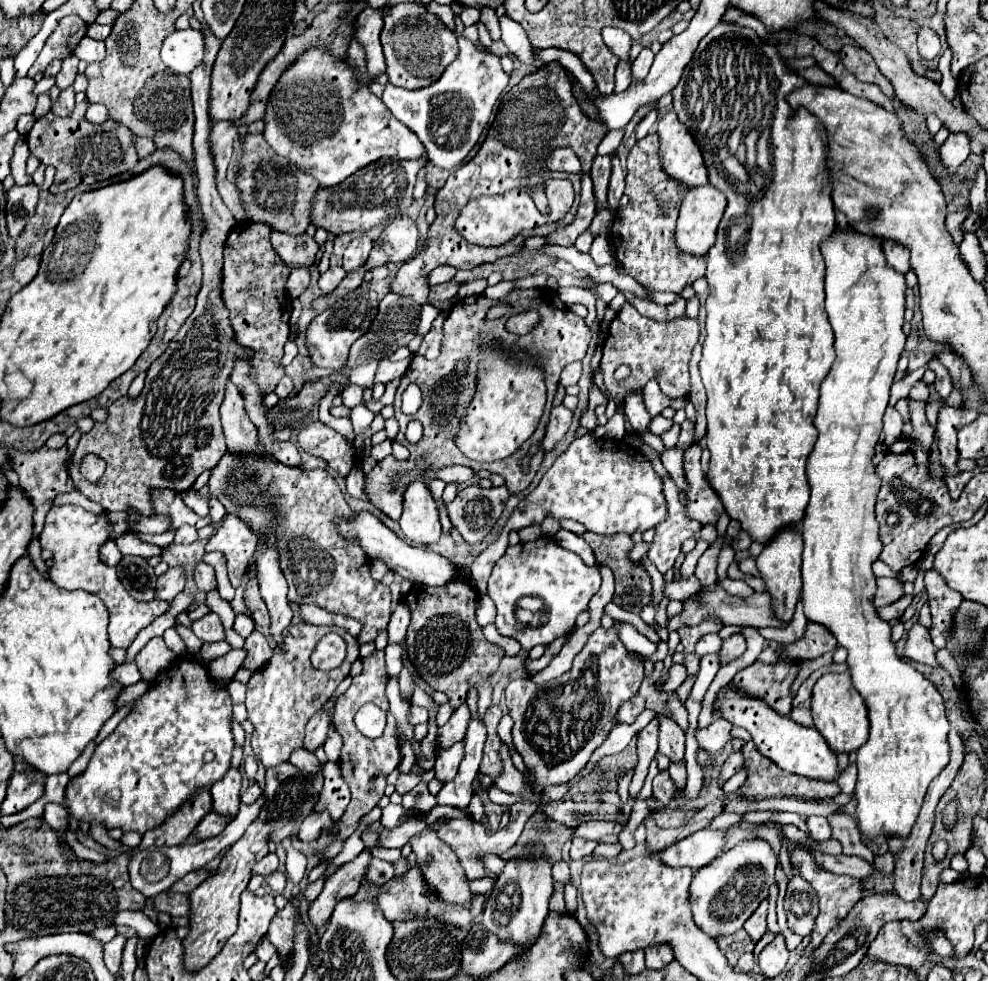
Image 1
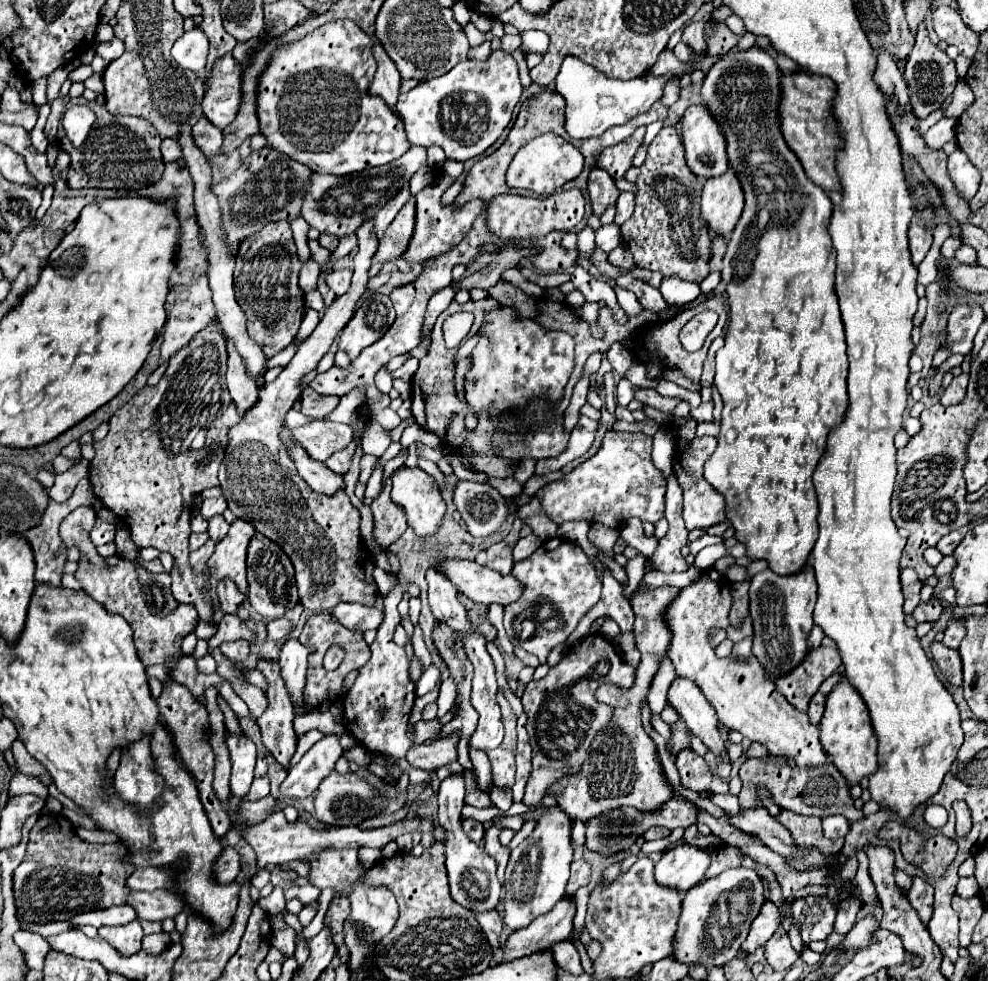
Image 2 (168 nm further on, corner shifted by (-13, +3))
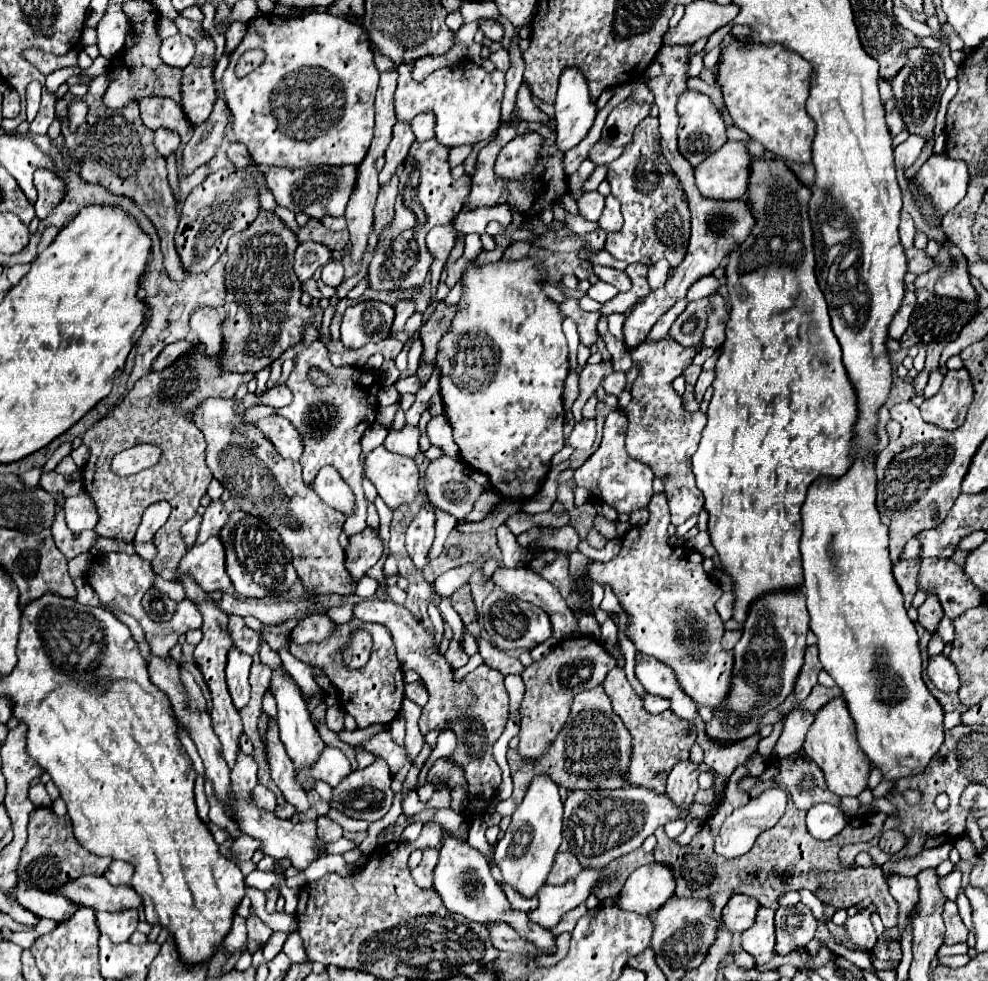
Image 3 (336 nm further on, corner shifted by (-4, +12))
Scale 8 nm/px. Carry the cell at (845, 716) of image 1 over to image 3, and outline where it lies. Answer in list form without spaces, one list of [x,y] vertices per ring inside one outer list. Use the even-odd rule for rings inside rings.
[[[836,696],[832,702],[828,702],[828,706],[822,706],[816,712],[814,722],[810,724],[806,734],[804,750],[824,770],[824,778],[830,792],[838,796],[858,796],[866,788],[870,760],[858,746],[856,726],[848,714],[846,702],[840,696]]]

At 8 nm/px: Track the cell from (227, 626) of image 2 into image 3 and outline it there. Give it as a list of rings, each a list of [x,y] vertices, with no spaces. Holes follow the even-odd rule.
[[[228,616],[228,632],[230,632],[232,642],[242,652],[246,652],[250,656],[254,656],[258,652],[260,642],[264,640],[264,634],[256,632],[256,630],[250,630],[240,616]]]

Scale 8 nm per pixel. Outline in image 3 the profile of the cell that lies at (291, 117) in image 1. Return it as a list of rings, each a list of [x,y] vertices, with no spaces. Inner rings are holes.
[[[314,12],[302,18],[268,14],[248,22],[246,36],[232,52],[230,64],[222,76],[222,96],[234,118],[236,140],[248,146],[256,164],[286,168],[360,164],[372,144],[378,74],[376,66],[372,66],[372,48],[362,26],[326,12]],[[250,48],[262,48],[266,52],[266,60],[244,78],[238,78],[234,72],[236,62]]]

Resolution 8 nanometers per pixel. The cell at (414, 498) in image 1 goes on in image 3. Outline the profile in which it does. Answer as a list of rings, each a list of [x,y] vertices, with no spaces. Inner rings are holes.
[[[378,446],[366,456],[364,474],[374,482],[388,508],[412,504],[420,494],[420,472],[412,458]]]

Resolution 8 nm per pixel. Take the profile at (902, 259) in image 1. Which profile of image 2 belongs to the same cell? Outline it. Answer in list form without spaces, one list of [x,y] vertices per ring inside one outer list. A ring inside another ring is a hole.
[[[915,219],[909,227],[909,249],[911,249],[913,265],[919,265],[925,259],[927,251],[931,249],[931,241],[933,241],[931,231],[925,229],[921,221]]]

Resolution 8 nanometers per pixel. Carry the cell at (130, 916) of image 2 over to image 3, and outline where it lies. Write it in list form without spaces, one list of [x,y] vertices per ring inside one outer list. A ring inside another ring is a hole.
[[[22,882],[18,884],[14,896],[18,898],[18,902],[24,908],[34,912],[36,916],[52,918],[56,922],[72,916],[80,908],[74,902],[68,902],[66,898],[62,898],[60,894],[50,894],[50,892],[40,892],[40,890],[34,890],[34,888],[26,888]]]

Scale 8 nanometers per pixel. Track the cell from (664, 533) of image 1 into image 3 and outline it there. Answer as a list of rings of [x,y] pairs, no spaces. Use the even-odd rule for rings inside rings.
[[[664,492],[652,496],[648,510],[650,520],[622,538],[620,554],[610,562],[592,562],[588,576],[614,588],[628,614],[628,638],[636,650],[672,666],[684,692],[696,704],[716,710],[728,698],[728,682],[732,682],[732,652],[720,646],[724,622],[714,608],[722,588],[704,572],[702,556],[676,554],[670,546],[670,510]]]

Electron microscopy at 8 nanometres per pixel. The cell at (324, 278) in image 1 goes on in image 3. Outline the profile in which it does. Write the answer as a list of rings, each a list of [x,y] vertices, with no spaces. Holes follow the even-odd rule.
[[[330,260],[324,268],[322,268],[322,280],[324,284],[328,286],[340,286],[342,280],[344,280],[344,266],[342,262],[336,262],[336,260]]]

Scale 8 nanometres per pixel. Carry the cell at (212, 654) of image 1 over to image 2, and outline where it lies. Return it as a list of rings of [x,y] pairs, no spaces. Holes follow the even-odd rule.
[[[261,659],[257,669],[269,681],[267,691],[267,709],[257,719],[257,725],[263,735],[263,745],[273,753],[273,757],[289,769],[291,757],[297,749],[297,737],[293,731],[293,705],[289,703],[289,693],[285,691],[285,683],[281,683],[281,673],[275,661]]]

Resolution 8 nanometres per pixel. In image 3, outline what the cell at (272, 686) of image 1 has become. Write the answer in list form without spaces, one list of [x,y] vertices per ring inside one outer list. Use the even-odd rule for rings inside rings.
[[[312,614],[294,626],[290,638],[296,644],[316,644],[328,640],[334,634],[334,630],[336,622],[328,614]]]

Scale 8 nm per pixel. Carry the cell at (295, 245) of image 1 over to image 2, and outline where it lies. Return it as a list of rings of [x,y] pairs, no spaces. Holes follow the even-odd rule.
[[[313,259],[303,263],[301,275],[299,275],[299,287],[303,289],[303,293],[317,289],[317,277],[319,277],[319,265]]]

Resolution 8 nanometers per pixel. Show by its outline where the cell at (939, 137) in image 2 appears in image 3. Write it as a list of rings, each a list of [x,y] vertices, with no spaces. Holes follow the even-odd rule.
[[[910,134],[908,140],[904,140],[902,144],[898,144],[894,148],[896,168],[910,168],[916,162],[916,158],[920,156],[922,146],[924,146],[924,138],[920,138],[918,134]]]

